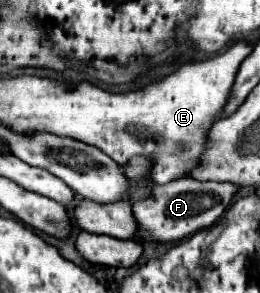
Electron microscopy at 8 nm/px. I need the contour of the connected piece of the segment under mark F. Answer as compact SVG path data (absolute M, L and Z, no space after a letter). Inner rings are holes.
M176 179L166 185L152 185L150 197L132 203L132 215L136 221L136 239L140 241L180 241L204 227L210 227L230 205L236 185L232 183L200 183L194 179Z

